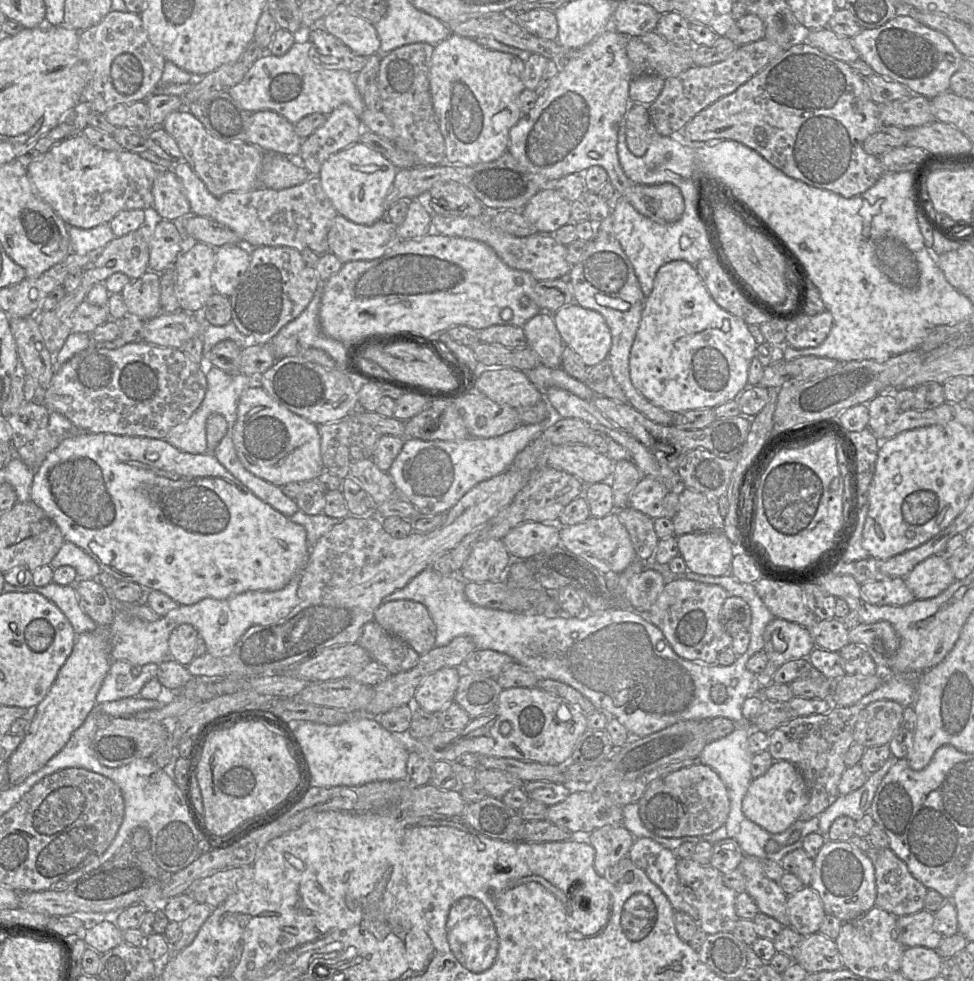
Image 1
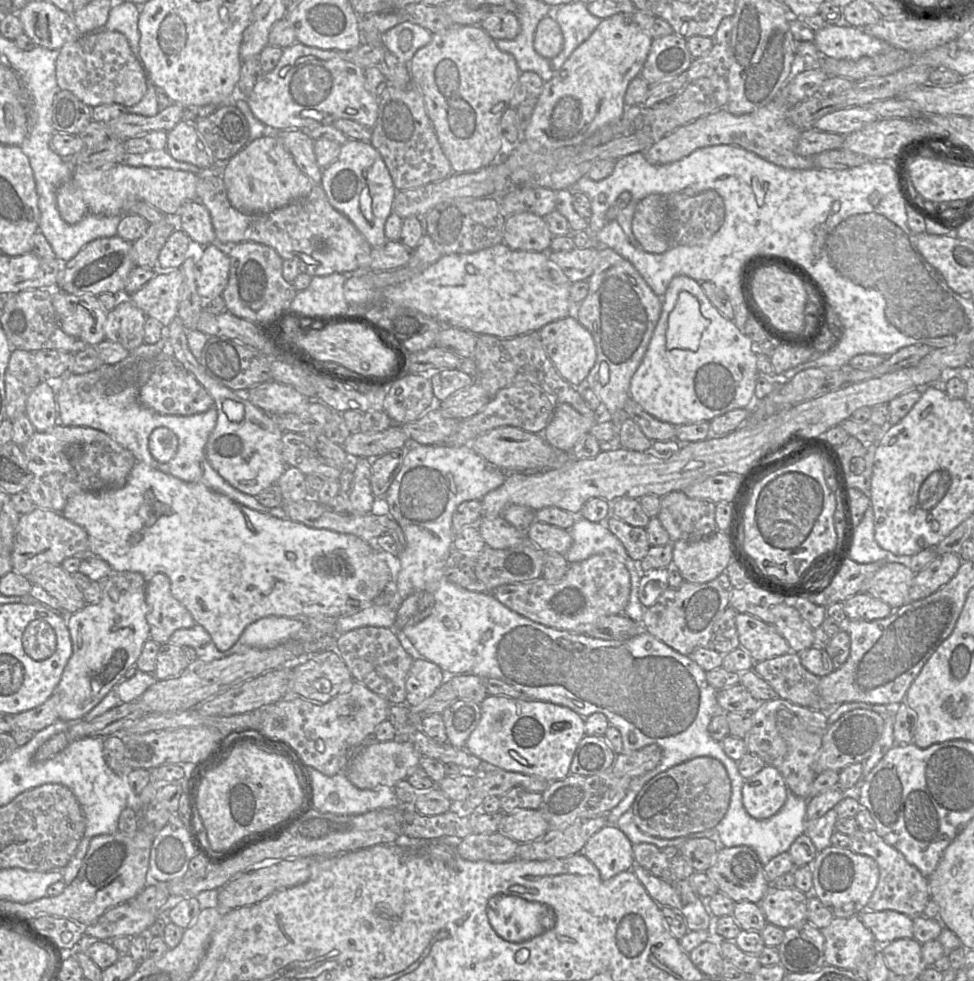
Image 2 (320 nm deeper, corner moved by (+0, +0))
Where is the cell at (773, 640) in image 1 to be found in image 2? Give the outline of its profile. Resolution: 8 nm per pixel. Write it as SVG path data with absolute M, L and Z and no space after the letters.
M738 613L736 627L740 646L750 653L755 663L791 652L789 643L773 625L753 615Z

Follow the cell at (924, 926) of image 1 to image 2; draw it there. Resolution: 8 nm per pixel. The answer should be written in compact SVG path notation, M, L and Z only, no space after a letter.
M865 909L854 916L859 916L863 925L874 935L878 945L885 945L898 939L914 938L914 920L903 913Z

